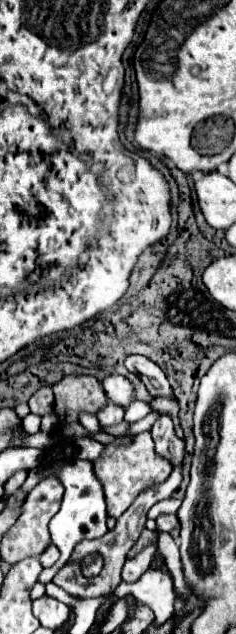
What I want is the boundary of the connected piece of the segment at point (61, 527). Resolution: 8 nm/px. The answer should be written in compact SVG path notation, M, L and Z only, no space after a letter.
M72 458L70 462L44 462L38 468L30 470L22 490L28 492L32 490L38 482L42 482L44 476L56 476L62 484L64 484L64 495L60 510L52 518L49 523L49 532L52 543L60 550L60 558L49 568L44 568L38 577L38 582L47 584L52 581L56 573L68 562L74 546L84 540L84 538L98 538L106 532L106 502L104 502L104 494L100 488L100 482L96 480L94 472L92 472L92 462L88 460L80 460L80 458Z

